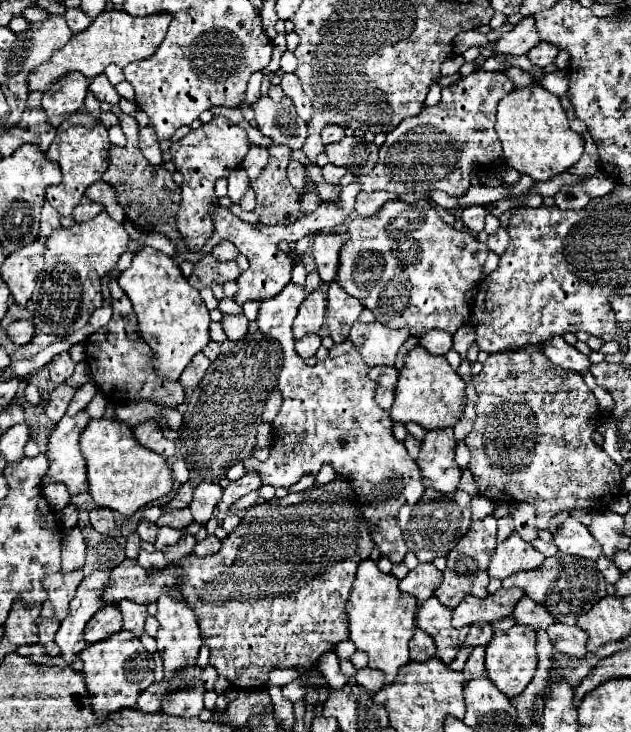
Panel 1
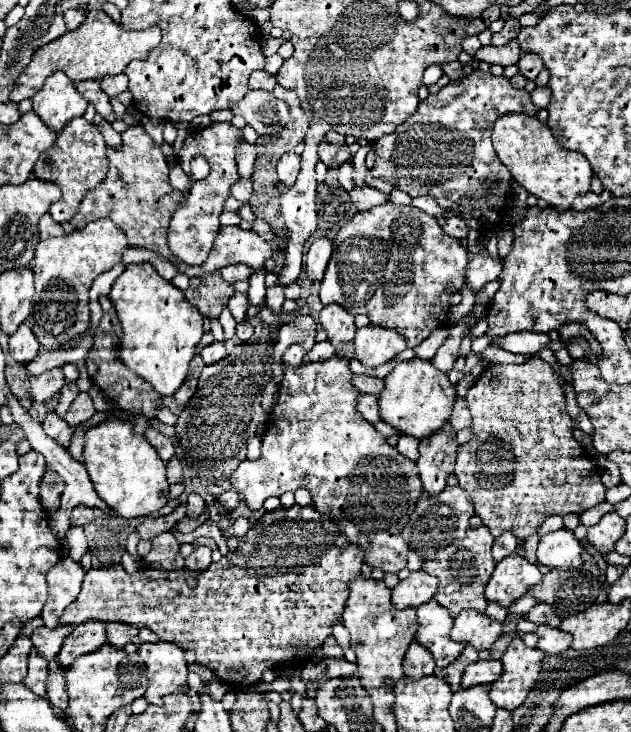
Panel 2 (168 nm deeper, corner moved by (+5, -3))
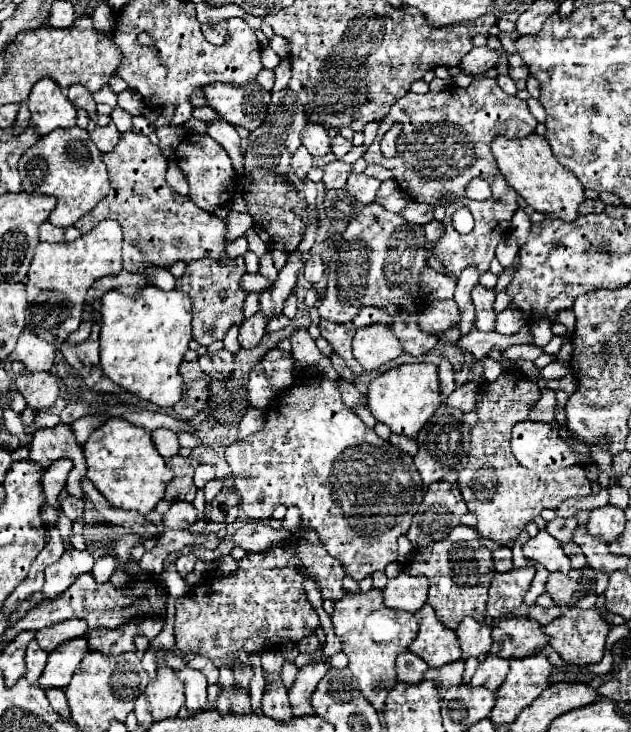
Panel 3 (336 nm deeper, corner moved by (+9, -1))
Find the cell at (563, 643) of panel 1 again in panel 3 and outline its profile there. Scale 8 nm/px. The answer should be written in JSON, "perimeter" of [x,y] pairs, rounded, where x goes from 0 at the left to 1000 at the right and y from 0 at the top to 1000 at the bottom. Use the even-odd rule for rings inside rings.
{"perimeter":[[[837,843],[799,846],[783,857],[783,881],[777,892],[808,900],[808,898],[837,898],[856,892],[868,881],[868,870],[859,865],[859,857]]]}

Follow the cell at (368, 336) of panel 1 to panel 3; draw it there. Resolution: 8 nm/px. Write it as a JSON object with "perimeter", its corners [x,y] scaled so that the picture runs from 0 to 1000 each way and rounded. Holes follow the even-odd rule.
{"perimeter":[[[583,444],[567,449],[558,474],[564,493],[577,507],[593,507],[640,482],[634,466],[612,444]]]}

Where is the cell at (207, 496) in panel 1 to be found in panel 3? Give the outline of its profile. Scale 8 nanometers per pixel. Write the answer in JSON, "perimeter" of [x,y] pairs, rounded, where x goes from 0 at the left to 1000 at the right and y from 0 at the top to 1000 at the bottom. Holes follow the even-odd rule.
{"perimeter":[[[279,684],[273,693],[257,704],[257,714],[266,723],[298,723],[311,712],[311,695],[298,684]]]}

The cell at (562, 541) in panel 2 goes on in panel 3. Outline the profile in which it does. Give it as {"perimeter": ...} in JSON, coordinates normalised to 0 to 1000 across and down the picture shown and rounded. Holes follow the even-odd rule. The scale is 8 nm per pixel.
{"perimeter":[[[856,725],[849,734],[843,734],[830,747],[827,755],[834,764],[843,764],[856,772],[862,772],[868,780],[891,780],[900,783],[903,775],[903,764],[894,758],[887,739],[878,736],[872,728]]]}

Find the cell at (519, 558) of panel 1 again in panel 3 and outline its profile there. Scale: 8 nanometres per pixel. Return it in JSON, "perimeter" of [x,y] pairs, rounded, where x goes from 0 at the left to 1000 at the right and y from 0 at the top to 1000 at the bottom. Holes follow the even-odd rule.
{"perimeter":[[[846,772],[811,777],[805,783],[783,783],[773,818],[773,840],[780,846],[808,843],[827,824],[846,791]]]}

